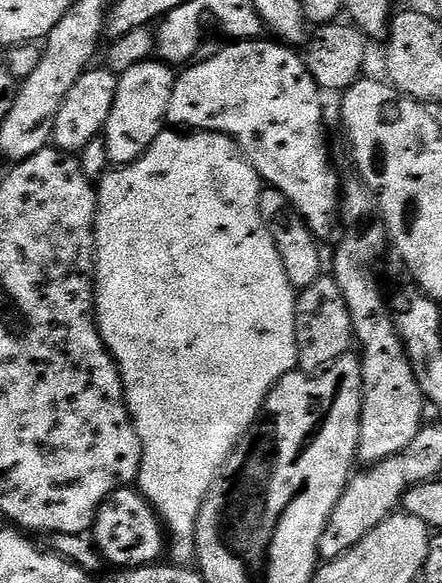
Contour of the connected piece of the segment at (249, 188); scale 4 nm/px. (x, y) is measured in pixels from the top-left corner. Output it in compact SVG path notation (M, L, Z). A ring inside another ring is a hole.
M173 128L162 129L161 135L147 148L138 162L129 166L110 168L96 183L97 215L95 216L95 309L97 327L105 347L121 367L121 379L125 389L125 403L139 432L143 444L141 467L137 473L136 489L153 505L167 529L171 541L167 554L176 565L188 567L197 557L195 540L197 517L213 482L219 478L229 455L247 431L253 429L267 396L283 376L294 373L297 364L297 337L295 336L295 308L298 291L293 289L287 272L283 272L283 260L279 260L279 248L267 232L259 212L259 200L263 183L257 169L245 159L241 149L226 134L208 132L178 132Z

